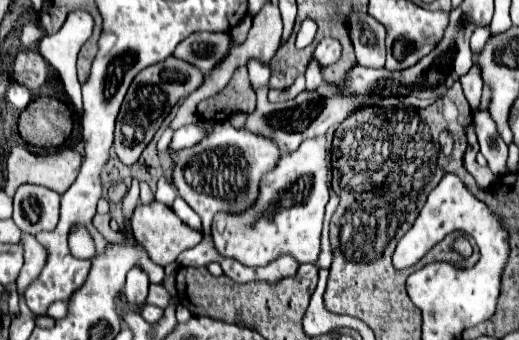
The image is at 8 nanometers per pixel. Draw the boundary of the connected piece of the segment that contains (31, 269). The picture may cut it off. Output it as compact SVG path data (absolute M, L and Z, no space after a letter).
M22 234L22 246L24 246L24 268L16 280L16 292L20 296L20 302L24 302L22 292L28 288L32 280L38 278L42 266L44 266L44 246L38 244L38 240L32 234Z

